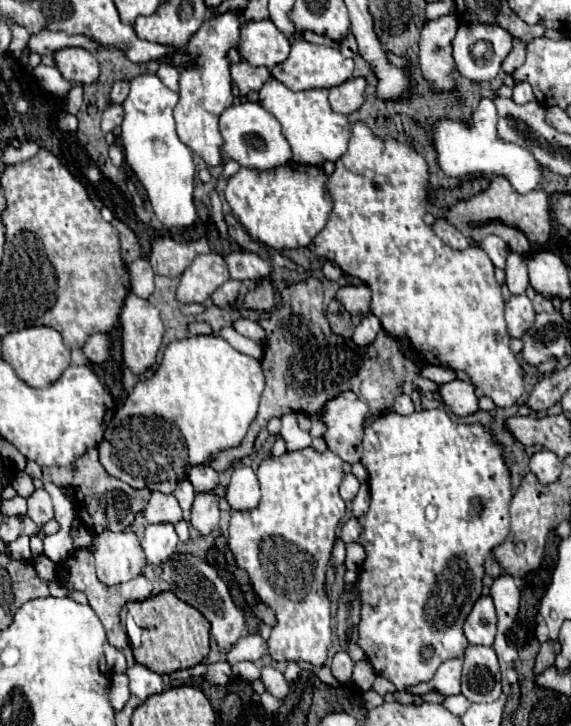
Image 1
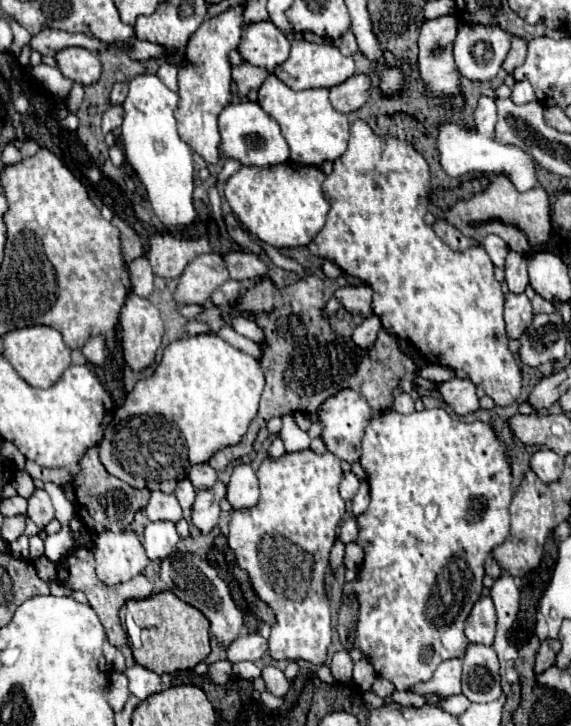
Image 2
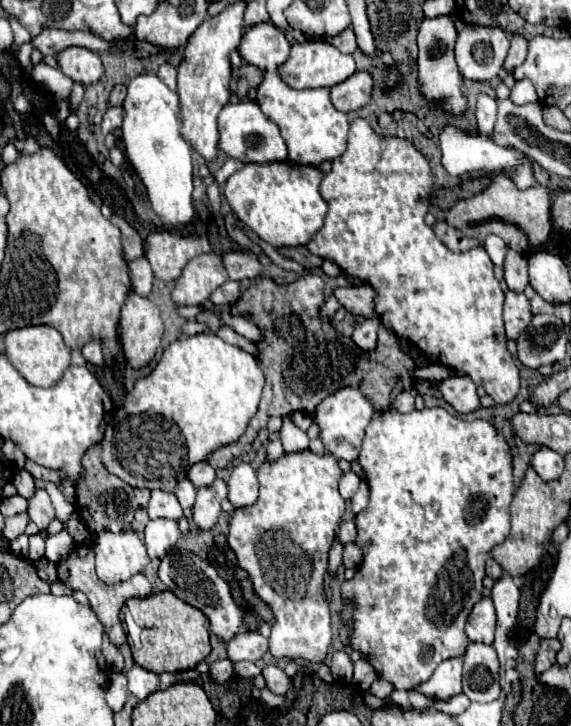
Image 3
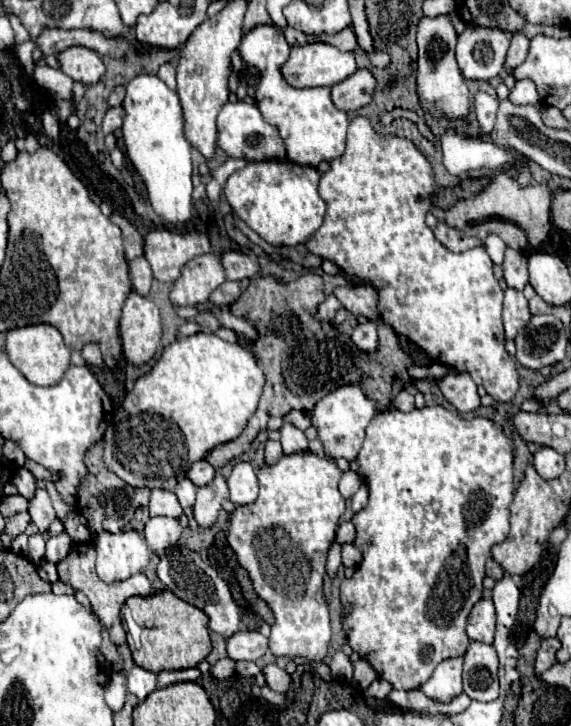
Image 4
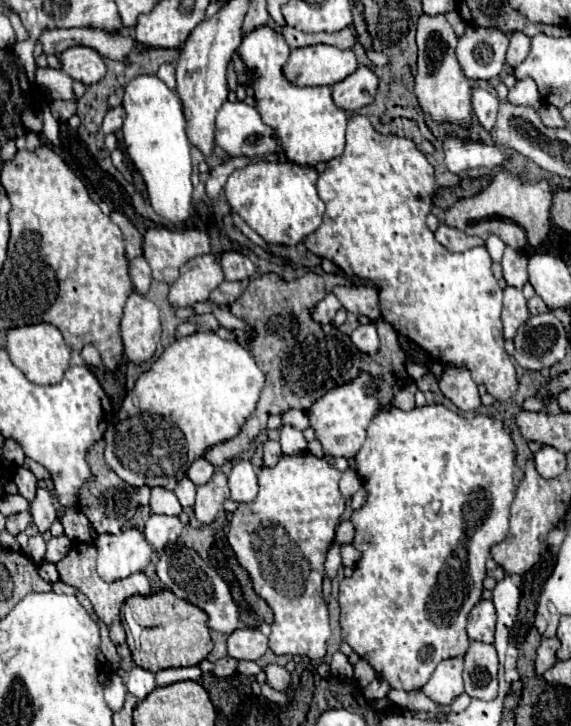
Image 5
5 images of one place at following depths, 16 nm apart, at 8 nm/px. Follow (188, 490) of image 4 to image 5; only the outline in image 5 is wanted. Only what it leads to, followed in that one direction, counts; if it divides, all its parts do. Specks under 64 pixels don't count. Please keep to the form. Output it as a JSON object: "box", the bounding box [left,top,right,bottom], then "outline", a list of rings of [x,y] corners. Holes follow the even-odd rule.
{"box":[174,476,196,514],"outline":[[[182,476],[182,478],[178,480],[176,488],[174,488],[174,494],[178,496],[178,500],[180,500],[182,508],[184,508],[188,514],[192,514],[192,506],[194,506],[192,488],[196,488],[196,486],[194,486],[194,484],[192,484],[192,480],[188,480],[186,476]]]}

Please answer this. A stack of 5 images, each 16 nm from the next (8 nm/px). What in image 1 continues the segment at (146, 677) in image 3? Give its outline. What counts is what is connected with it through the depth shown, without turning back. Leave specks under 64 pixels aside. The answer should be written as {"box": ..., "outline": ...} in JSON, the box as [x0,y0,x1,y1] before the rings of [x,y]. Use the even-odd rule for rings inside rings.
{"box":[126,664,162,700],"outline":[[[134,664],[132,668],[128,668],[126,676],[130,680],[130,692],[140,700],[162,692],[162,678],[156,672],[144,668],[142,664]]]}

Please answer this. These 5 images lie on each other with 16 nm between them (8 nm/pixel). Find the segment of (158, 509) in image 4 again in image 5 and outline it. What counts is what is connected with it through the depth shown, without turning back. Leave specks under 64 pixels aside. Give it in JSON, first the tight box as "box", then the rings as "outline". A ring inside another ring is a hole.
{"box":[150,488,182,516],"outline":[[[154,488],[152,498],[150,498],[150,508],[152,512],[164,512],[170,516],[178,516],[182,512],[182,506],[172,490],[166,488]]]}

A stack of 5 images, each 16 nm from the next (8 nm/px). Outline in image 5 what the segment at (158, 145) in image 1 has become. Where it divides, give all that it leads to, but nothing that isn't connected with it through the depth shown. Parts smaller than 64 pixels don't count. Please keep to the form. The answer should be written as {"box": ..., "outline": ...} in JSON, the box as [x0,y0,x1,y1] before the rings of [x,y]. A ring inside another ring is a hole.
{"box":[122,76,192,222],"outline":[[[138,76],[124,88],[122,106],[126,112],[122,126],[124,144],[146,182],[152,208],[166,222],[184,222],[192,206],[192,162],[178,94],[156,76]]]}

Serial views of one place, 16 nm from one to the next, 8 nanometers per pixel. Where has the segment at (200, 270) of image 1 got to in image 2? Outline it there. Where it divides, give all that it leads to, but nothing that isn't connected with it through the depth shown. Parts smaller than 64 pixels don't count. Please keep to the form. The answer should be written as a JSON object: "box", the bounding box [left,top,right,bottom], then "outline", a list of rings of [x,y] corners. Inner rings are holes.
{"box":[174,252,228,304],"outline":[[[210,252],[200,254],[196,260],[184,268],[178,278],[178,286],[174,292],[174,300],[178,304],[204,304],[210,294],[228,280],[228,270],[224,266],[222,256]]]}

